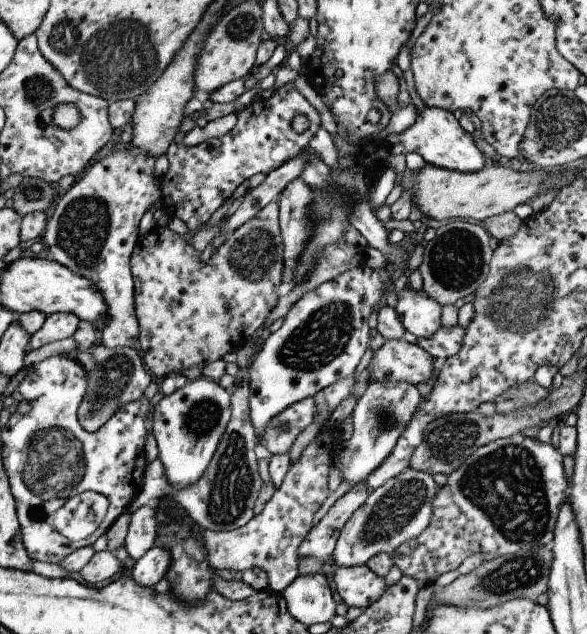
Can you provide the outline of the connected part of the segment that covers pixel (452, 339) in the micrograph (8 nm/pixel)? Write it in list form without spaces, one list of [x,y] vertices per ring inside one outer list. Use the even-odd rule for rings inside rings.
[[[442,326],[429,338],[417,338],[416,345],[427,351],[432,357],[448,359],[458,353],[464,334],[465,328],[463,327],[448,329]]]

